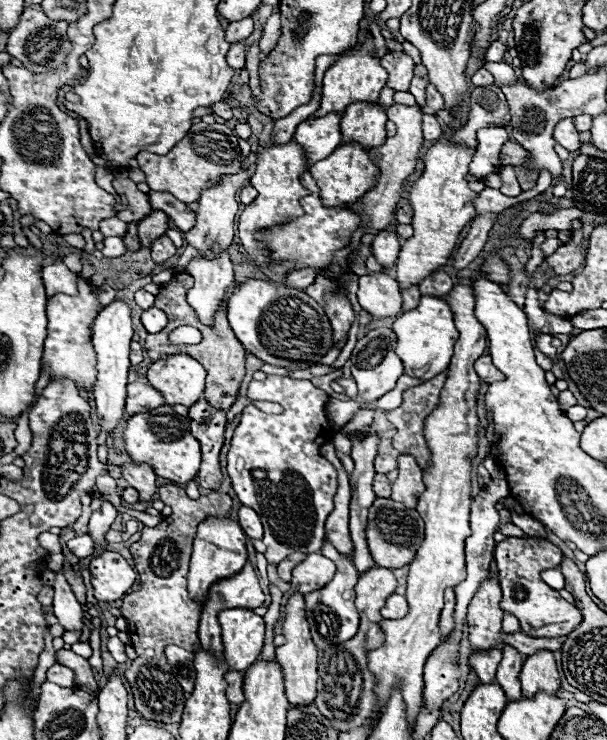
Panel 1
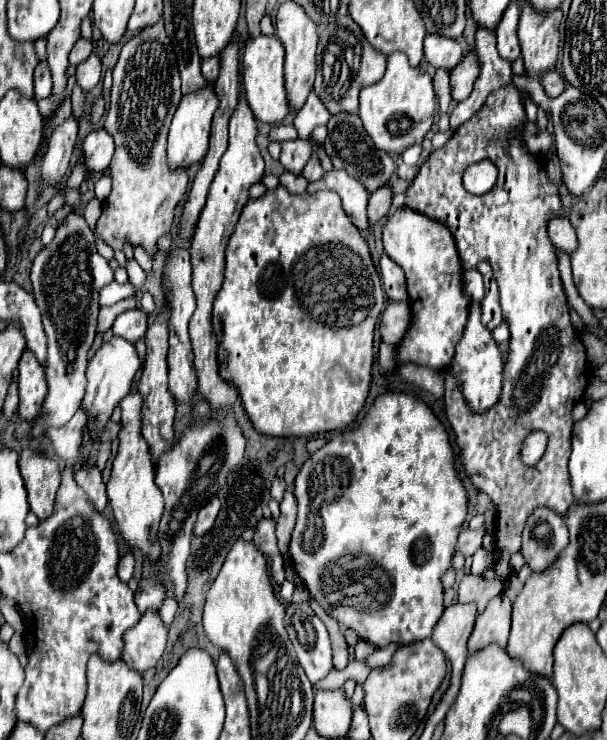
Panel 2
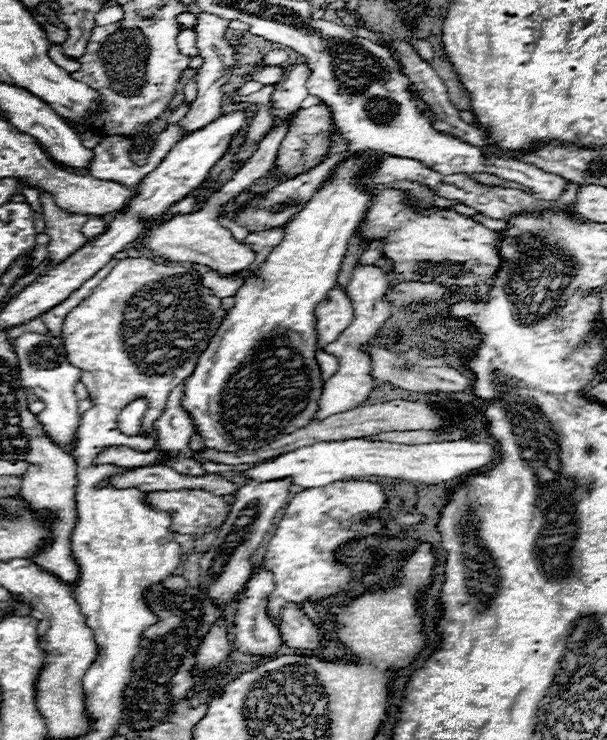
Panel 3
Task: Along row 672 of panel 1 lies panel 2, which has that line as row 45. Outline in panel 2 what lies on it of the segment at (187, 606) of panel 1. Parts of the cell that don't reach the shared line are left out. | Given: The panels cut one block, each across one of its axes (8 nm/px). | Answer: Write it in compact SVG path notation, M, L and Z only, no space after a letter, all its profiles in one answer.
M162 20L144 28L124 44L112 74L114 86L104 128L112 134L116 152L110 162L112 192L104 200L96 234L114 250L122 250L124 244L130 244L142 246L154 256L158 250L156 242L170 230L176 204L188 188L186 170L172 172L166 164L166 134L182 92L176 56Z

